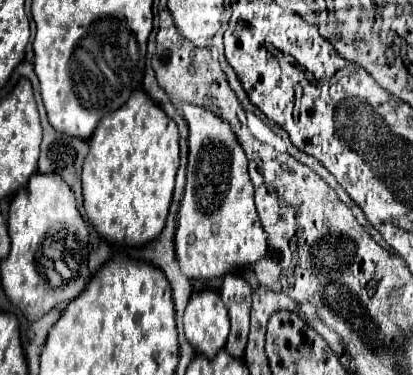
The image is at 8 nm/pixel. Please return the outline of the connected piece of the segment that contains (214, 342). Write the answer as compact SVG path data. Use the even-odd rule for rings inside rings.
M203 290L193 294L183 324L189 344L207 358L215 358L215 354L225 346L229 334L227 308L223 306L219 292Z

